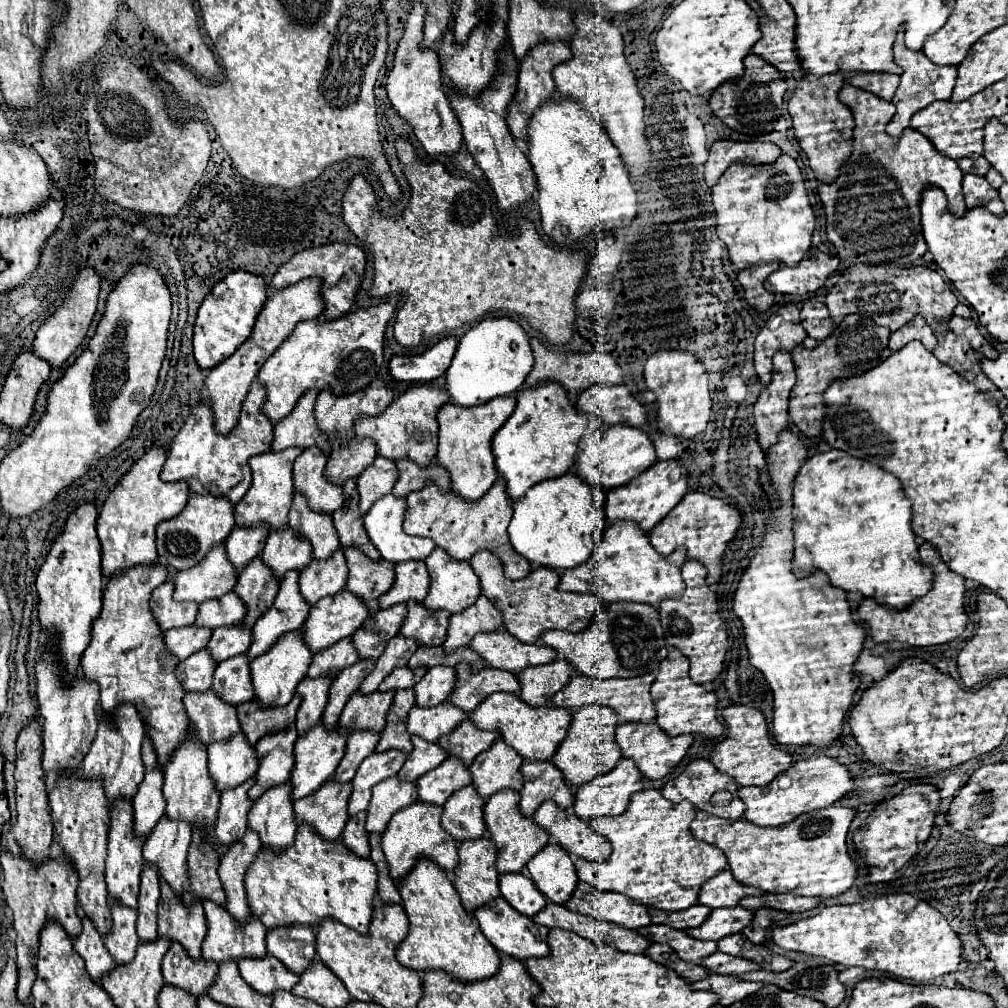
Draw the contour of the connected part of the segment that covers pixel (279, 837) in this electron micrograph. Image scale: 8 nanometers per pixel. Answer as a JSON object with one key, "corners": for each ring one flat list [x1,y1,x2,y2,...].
{"corners":[[292,784,270,788,252,806,248,826,260,834,262,844,282,850,292,844,298,824,294,824,294,806,290,800]]}

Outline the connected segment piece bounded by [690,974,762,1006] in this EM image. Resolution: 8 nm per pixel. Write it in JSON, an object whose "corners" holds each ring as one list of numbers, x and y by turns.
{"corners":[[710,974,708,978,690,984,694,990,710,990,718,996,720,1006,730,1006,750,994,754,994,758,988,762,988,760,982,738,982,734,976,720,976,720,974]]}

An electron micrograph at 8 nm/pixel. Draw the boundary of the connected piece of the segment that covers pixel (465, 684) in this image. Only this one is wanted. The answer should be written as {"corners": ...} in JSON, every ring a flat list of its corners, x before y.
{"corners":[[466,662,456,664,458,682,450,696,450,702,462,708,466,714,474,712,476,706,494,692,518,692,520,682,514,672,498,670,498,668,482,668,480,672,472,672]]}

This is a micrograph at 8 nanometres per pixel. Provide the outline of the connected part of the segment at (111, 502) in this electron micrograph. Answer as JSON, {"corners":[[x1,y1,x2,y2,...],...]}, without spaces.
{"corners":[[162,446,146,450,146,454,126,472,126,476,120,478,100,510,96,528,102,542,102,572,108,578,138,564,154,564,158,560,154,542,156,524,166,518,178,516,178,512,182,512,182,508,186,506,190,494,188,484,184,480,170,484,160,480,164,456,166,448]]}

